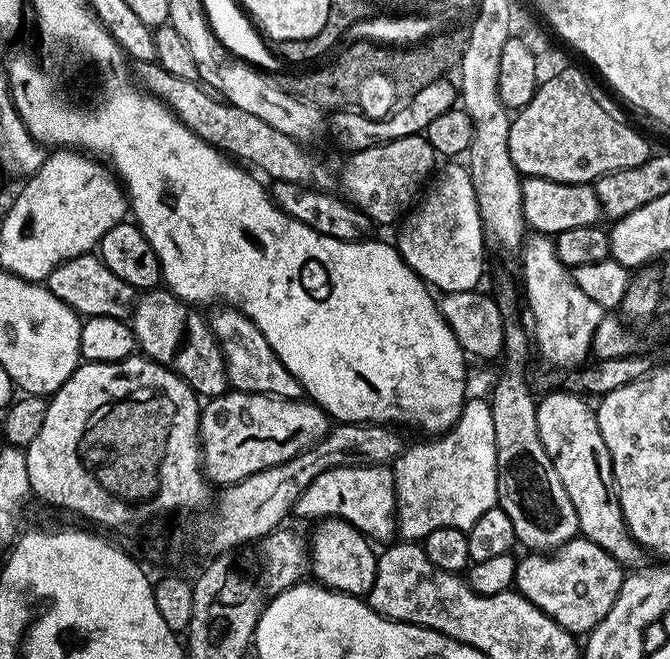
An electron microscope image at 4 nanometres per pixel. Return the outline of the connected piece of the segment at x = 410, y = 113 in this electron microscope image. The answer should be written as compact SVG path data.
M441 78L433 82L428 87L423 87L409 101L399 106L391 115L381 120L370 119L358 112L347 109L335 111L330 118L330 126L346 136L346 144L349 151L360 151L369 149L370 146L384 144L386 141L394 141L402 137L410 137L423 133L430 122L438 118L439 115L455 107L458 102L458 88L455 83L451 84L451 79Z

